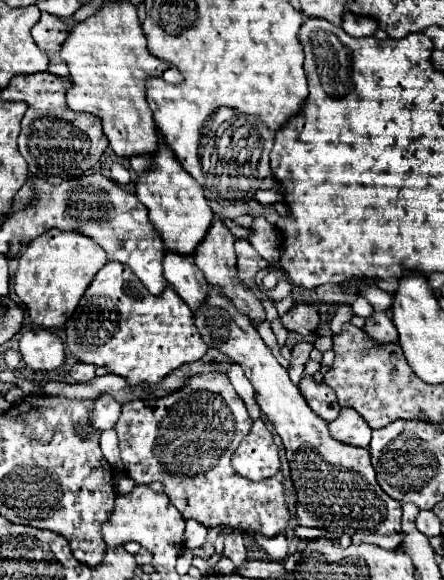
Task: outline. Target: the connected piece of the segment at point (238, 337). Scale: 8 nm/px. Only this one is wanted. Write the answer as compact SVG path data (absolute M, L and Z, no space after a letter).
M210 288L210 296L198 310L194 324L208 346L222 350L242 366L256 390L256 402L262 414L274 424L282 438L296 490L296 522L306 528L326 528L330 532L400 532L400 502L392 500L376 482L370 452L366 448L342 444L328 434L328 424L310 410L298 386L292 384L286 368L278 364L270 348L262 342L254 324L232 306L220 288Z

